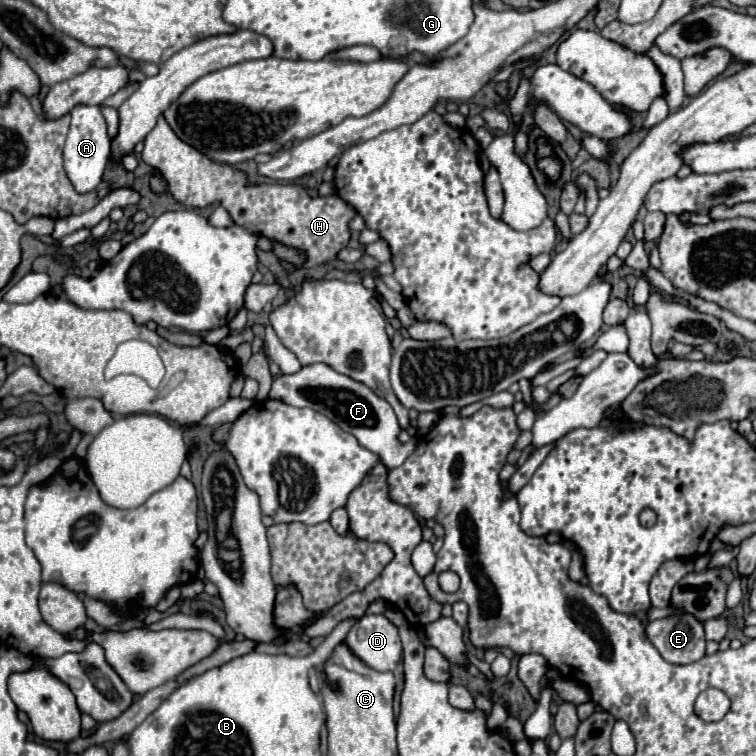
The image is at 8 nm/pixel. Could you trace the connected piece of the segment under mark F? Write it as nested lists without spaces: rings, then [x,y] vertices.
[[[324,363],[306,365],[294,375],[276,377],[272,381],[270,397],[280,399],[280,401],[284,401],[288,405],[294,405],[294,407],[310,407],[310,409],[330,417],[344,431],[352,433],[364,449],[380,455],[380,461],[388,469],[400,467],[412,455],[412,451],[416,449],[414,441],[400,443],[400,439],[398,439],[400,425],[398,425],[396,415],[394,415],[394,409],[390,407],[390,403],[386,399],[378,397],[364,383],[346,377],[346,375],[334,371],[332,367],[324,365]]]

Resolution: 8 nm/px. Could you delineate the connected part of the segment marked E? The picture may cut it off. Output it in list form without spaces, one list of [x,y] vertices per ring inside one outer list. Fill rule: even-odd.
[[[676,613],[650,621],[646,635],[668,663],[694,663],[706,655],[704,623],[692,615]]]

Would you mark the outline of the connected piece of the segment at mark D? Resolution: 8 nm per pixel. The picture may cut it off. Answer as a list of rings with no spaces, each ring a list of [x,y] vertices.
[[[384,615],[360,617],[344,643],[348,643],[354,655],[376,671],[394,671],[402,661],[398,627]]]

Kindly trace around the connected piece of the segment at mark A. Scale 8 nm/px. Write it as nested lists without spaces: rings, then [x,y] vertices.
[[[76,105],[70,111],[70,117],[72,117],[70,131],[66,137],[64,151],[62,151],[64,153],[64,169],[66,169],[66,175],[72,181],[74,189],[78,193],[88,193],[88,191],[96,189],[96,185],[102,181],[106,161],[112,153],[110,139],[106,133],[106,121],[98,107],[88,107],[88,105]]]

